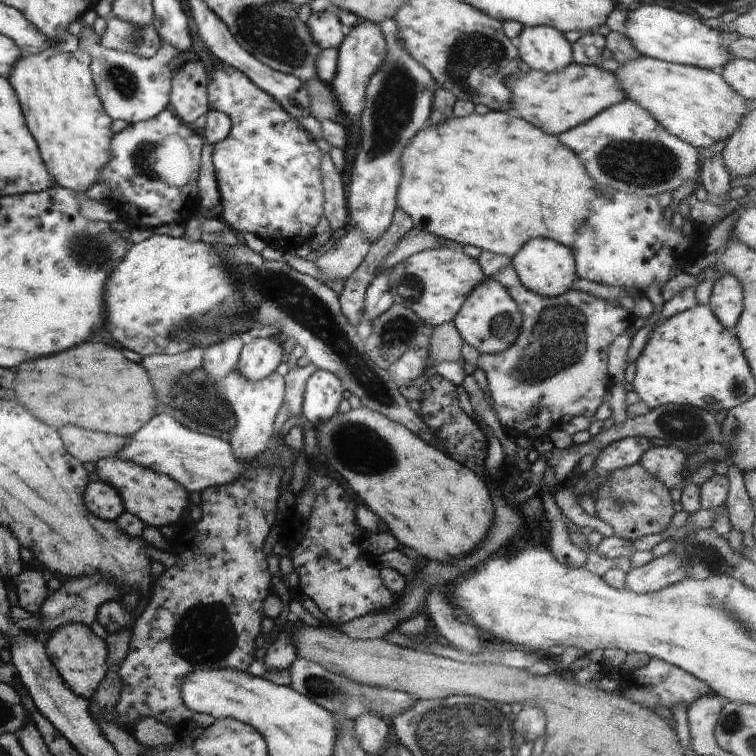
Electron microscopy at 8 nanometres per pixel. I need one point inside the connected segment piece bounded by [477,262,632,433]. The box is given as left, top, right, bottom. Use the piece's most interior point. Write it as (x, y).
(557, 367)

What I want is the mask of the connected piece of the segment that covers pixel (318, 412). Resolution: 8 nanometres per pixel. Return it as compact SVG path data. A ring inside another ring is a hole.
M318 369L306 381L303 394L302 414L313 424L332 418L338 404L346 395L340 379L332 372Z

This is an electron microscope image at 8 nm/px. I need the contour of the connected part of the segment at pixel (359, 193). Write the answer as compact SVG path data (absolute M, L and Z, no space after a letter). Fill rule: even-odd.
M388 18L379 26L386 41L386 58L366 86L366 104L360 118L360 151L354 160L347 199L350 223L353 228L362 230L372 243L388 230L392 222L402 180L400 156L404 154L404 146L428 126L437 85L432 74L418 64L404 46L400 46L396 20Z

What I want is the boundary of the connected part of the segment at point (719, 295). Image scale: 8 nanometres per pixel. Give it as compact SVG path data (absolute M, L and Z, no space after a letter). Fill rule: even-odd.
M732 274L718 278L707 305L719 324L734 331L744 310L744 290L738 279Z

